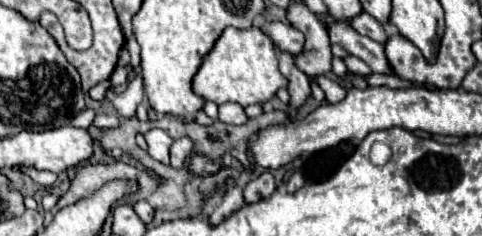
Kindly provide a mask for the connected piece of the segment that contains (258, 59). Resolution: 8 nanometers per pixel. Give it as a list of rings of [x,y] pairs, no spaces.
[[[226,28],[216,40],[214,48],[204,56],[196,76],[192,78],[192,90],[204,100],[216,104],[236,102],[240,106],[262,104],[270,100],[278,88],[286,86],[286,78],[278,70],[278,58],[274,46],[266,34],[258,28]]]

